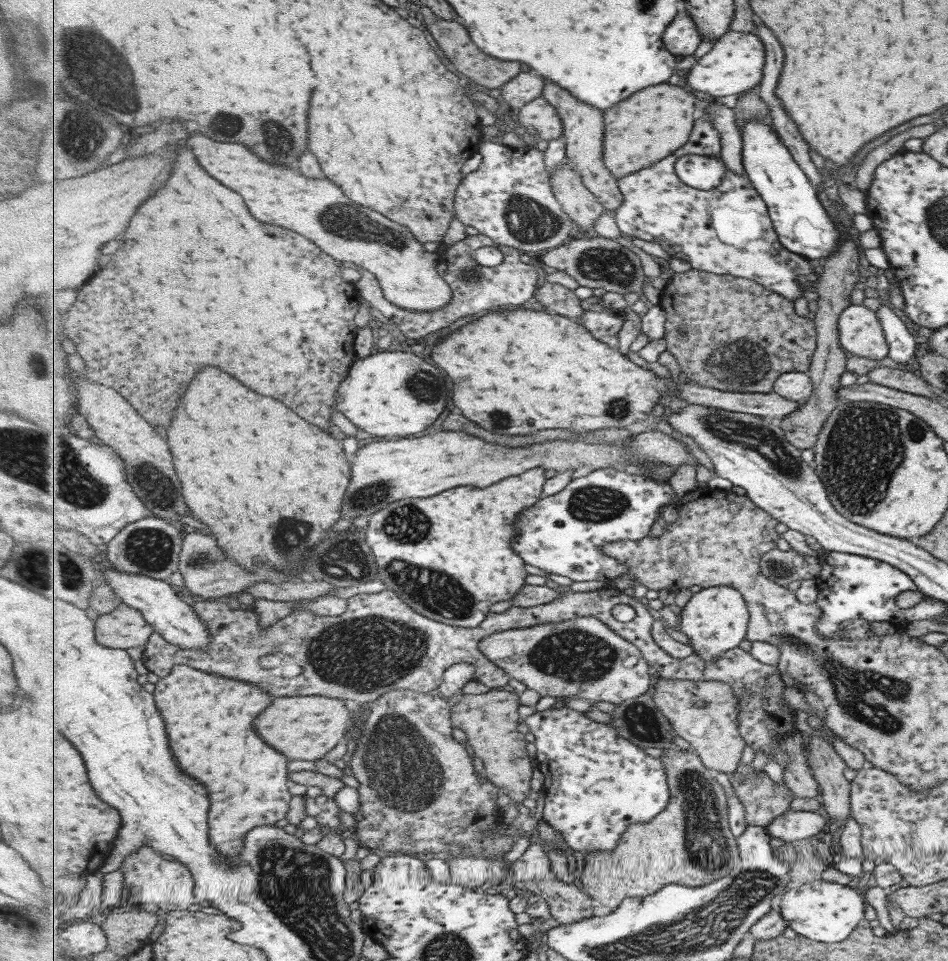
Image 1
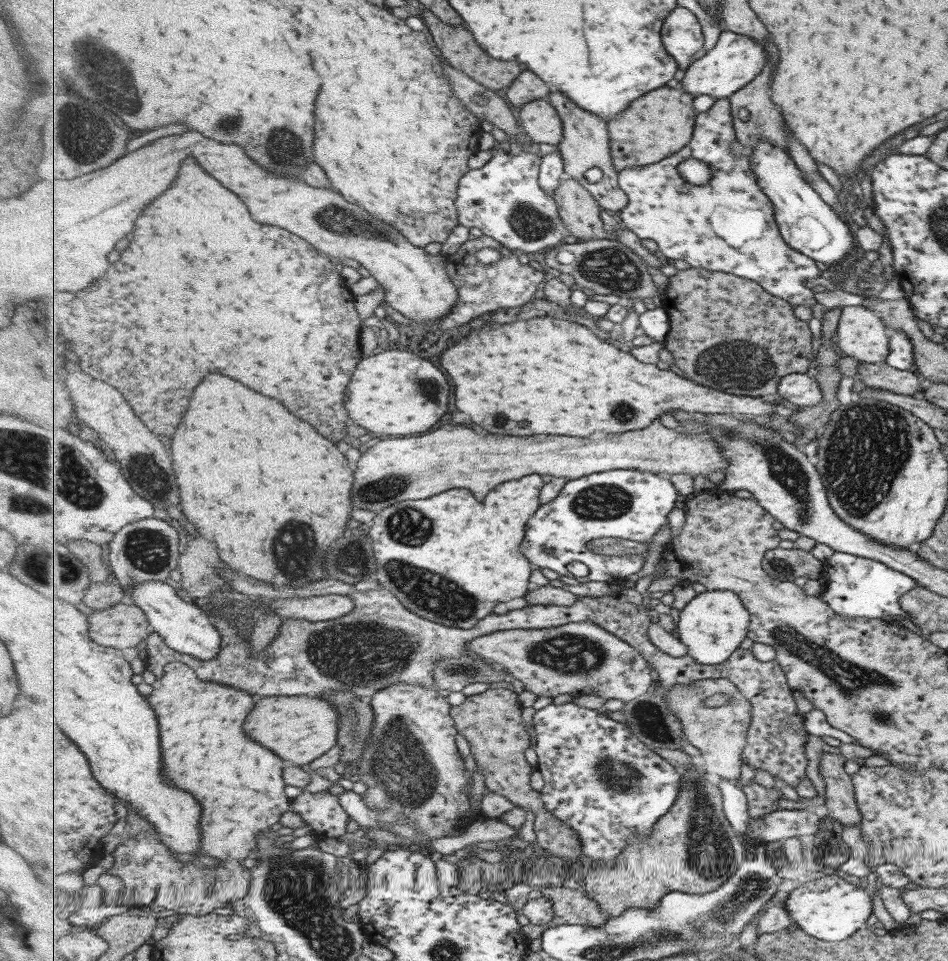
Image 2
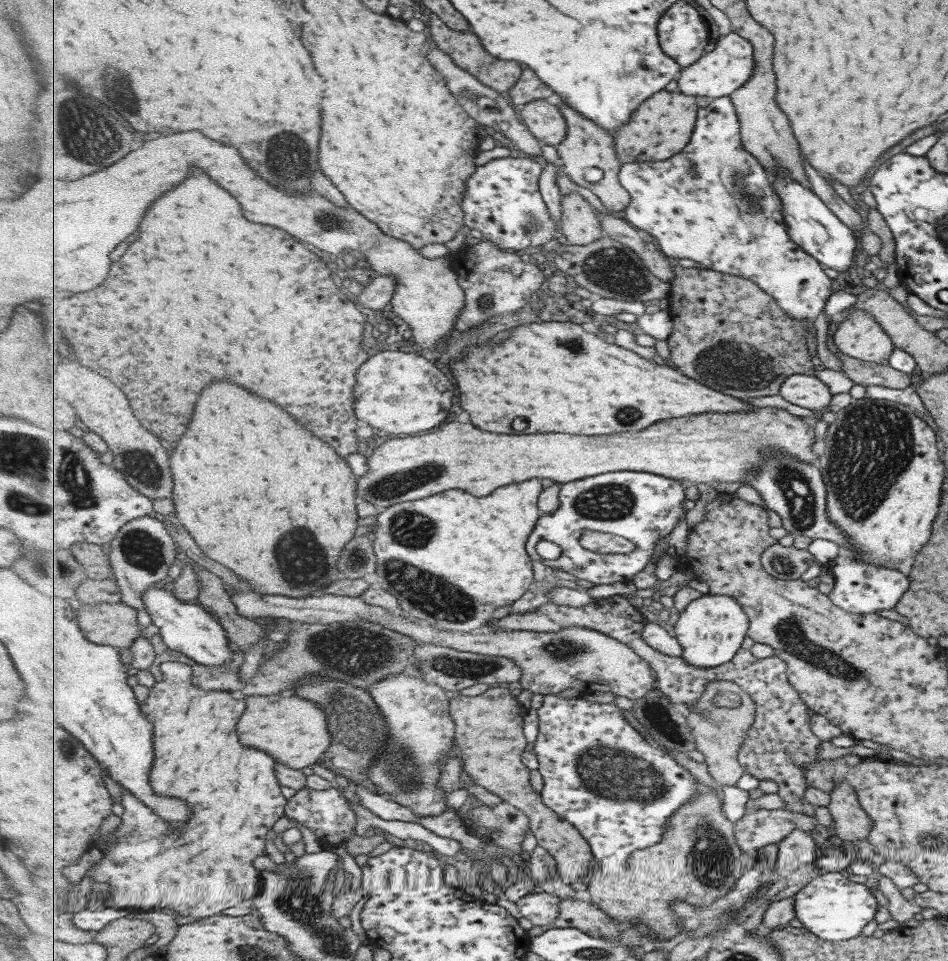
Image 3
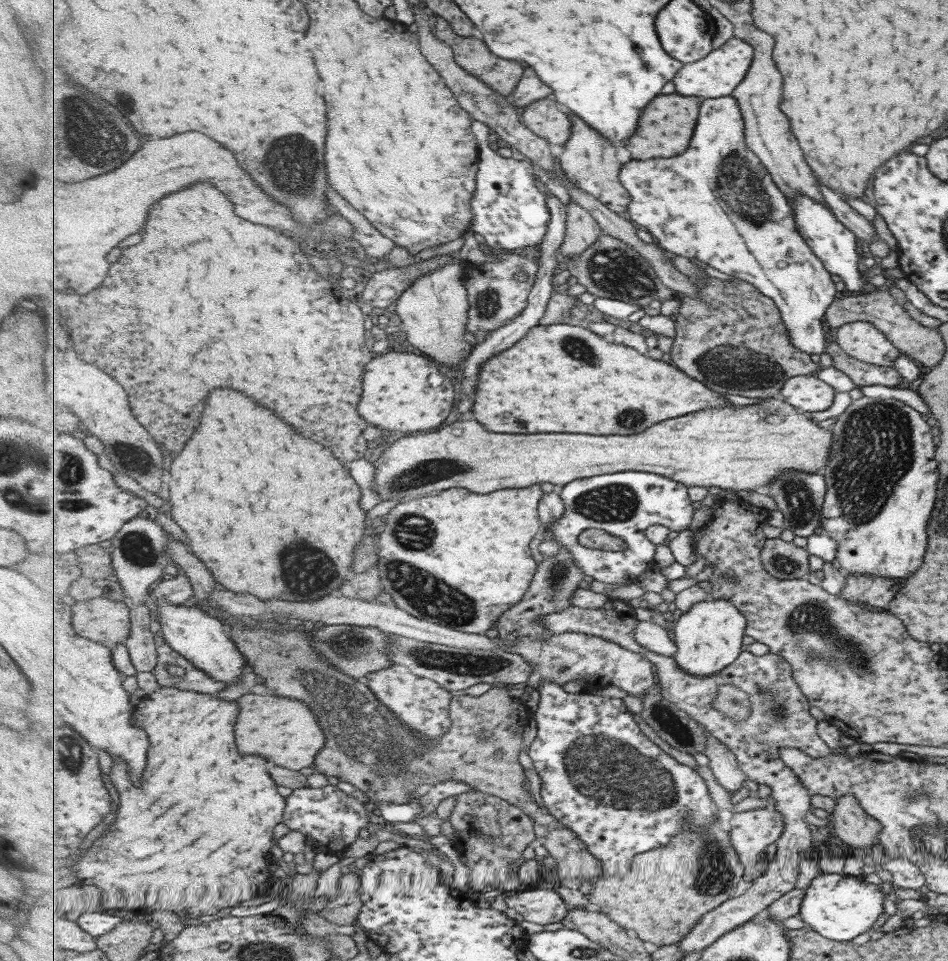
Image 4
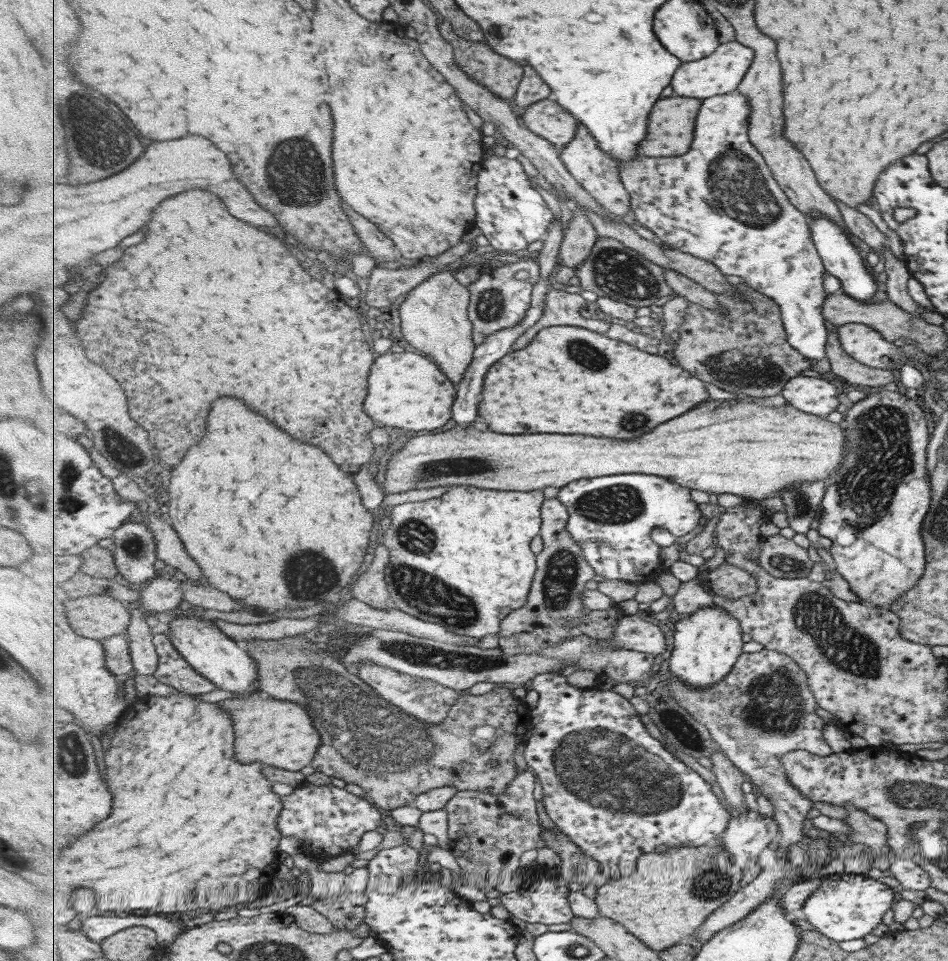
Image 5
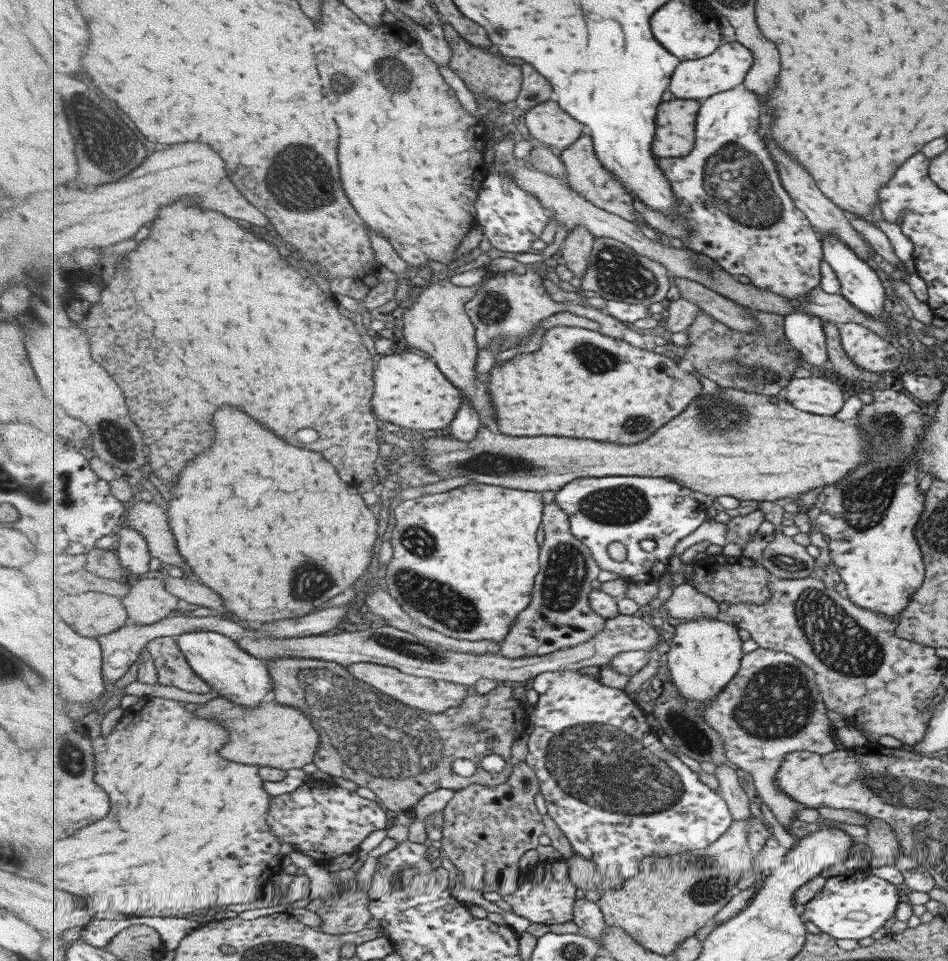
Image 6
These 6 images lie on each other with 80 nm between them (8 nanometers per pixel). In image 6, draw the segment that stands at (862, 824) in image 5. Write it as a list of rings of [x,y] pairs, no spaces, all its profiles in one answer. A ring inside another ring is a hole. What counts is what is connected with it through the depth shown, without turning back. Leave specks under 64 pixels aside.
[[[871,817],[869,824],[865,824],[864,827],[867,831],[864,842],[870,848],[873,856],[893,861],[900,854],[895,833],[884,821]]]

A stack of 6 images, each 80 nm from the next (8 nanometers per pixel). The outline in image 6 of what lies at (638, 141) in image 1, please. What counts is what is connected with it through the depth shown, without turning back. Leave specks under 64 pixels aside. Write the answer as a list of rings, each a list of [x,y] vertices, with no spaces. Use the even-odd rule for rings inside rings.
[[[671,100],[659,108],[659,128],[652,151],[668,160],[687,156],[694,150],[702,101]]]

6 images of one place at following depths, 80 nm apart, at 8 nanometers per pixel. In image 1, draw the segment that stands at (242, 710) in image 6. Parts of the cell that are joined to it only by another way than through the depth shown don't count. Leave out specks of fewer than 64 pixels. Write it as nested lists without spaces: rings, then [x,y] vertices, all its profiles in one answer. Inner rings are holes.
[[[297,696],[297,698],[275,698],[275,702],[255,720],[255,728],[263,740],[273,748],[279,748],[290,761],[315,762],[329,754],[346,736],[353,712],[347,710],[342,699],[323,696]]]

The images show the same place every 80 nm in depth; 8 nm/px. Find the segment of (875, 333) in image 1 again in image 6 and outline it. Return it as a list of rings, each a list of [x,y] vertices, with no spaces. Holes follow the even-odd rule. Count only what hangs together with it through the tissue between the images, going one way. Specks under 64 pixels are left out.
[[[838,323],[836,327],[844,354],[856,364],[857,368],[882,373],[893,370],[901,362],[899,349],[897,350],[895,346],[891,346],[889,342],[885,342],[883,338],[876,336],[871,332],[871,329],[855,323]]]

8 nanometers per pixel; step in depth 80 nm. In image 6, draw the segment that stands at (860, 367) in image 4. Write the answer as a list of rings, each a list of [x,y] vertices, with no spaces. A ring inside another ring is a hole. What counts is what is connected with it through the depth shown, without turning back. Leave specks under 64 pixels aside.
[[[827,322],[824,323],[824,333],[826,336],[827,356],[830,357],[831,369],[843,378],[853,381],[855,384],[863,380],[863,382],[877,382],[883,374],[879,375],[876,372],[871,372],[865,369],[857,368],[854,362],[844,354],[840,346],[840,339],[838,336],[837,323]]]

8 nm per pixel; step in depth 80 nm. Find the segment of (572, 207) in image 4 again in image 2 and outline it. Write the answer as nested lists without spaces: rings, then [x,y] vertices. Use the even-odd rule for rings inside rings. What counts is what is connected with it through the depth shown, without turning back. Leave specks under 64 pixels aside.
[[[566,175],[554,194],[569,240],[587,242],[612,238],[601,220],[601,205],[575,177]]]

